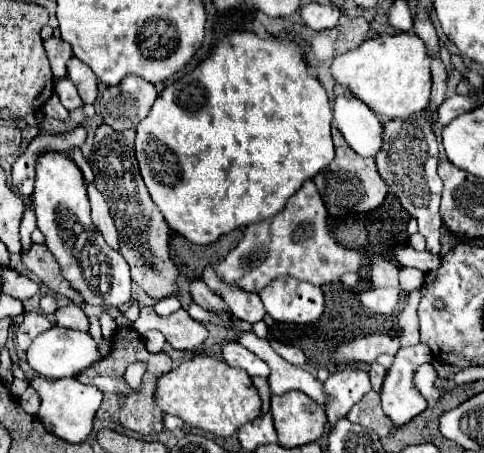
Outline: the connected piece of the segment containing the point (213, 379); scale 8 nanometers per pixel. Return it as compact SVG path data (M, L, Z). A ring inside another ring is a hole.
M197 355L157 381L155 401L163 413L175 415L185 423L209 431L217 437L233 435L241 425L255 421L261 415L259 391L243 369L229 367L221 359Z

